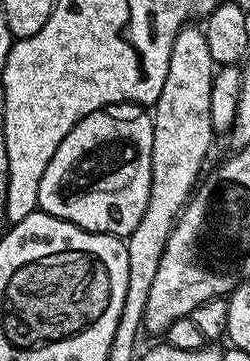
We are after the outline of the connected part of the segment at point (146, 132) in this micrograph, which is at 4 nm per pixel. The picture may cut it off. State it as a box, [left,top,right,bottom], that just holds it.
[38,103,154,238]

